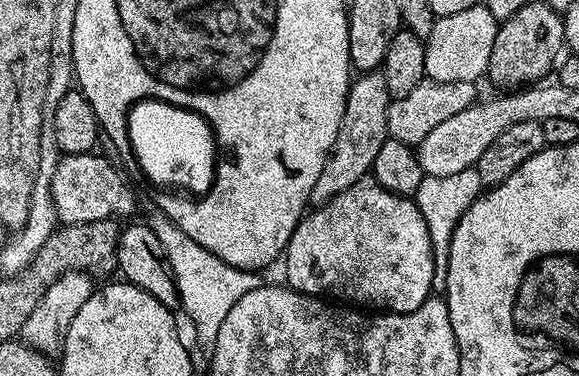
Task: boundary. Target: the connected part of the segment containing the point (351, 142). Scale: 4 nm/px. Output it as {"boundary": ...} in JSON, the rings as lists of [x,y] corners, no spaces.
{"boundary":[[[375,70],[356,78],[351,80],[348,89],[346,109],[342,113],[342,125],[332,146],[332,154],[328,156],[326,165],[322,165],[318,181],[314,181],[311,202],[316,205],[329,203],[335,195],[350,189],[350,185],[365,178],[374,165],[374,157],[378,157],[378,149],[382,149],[382,145],[390,137],[388,134],[390,96],[383,74]]]}

